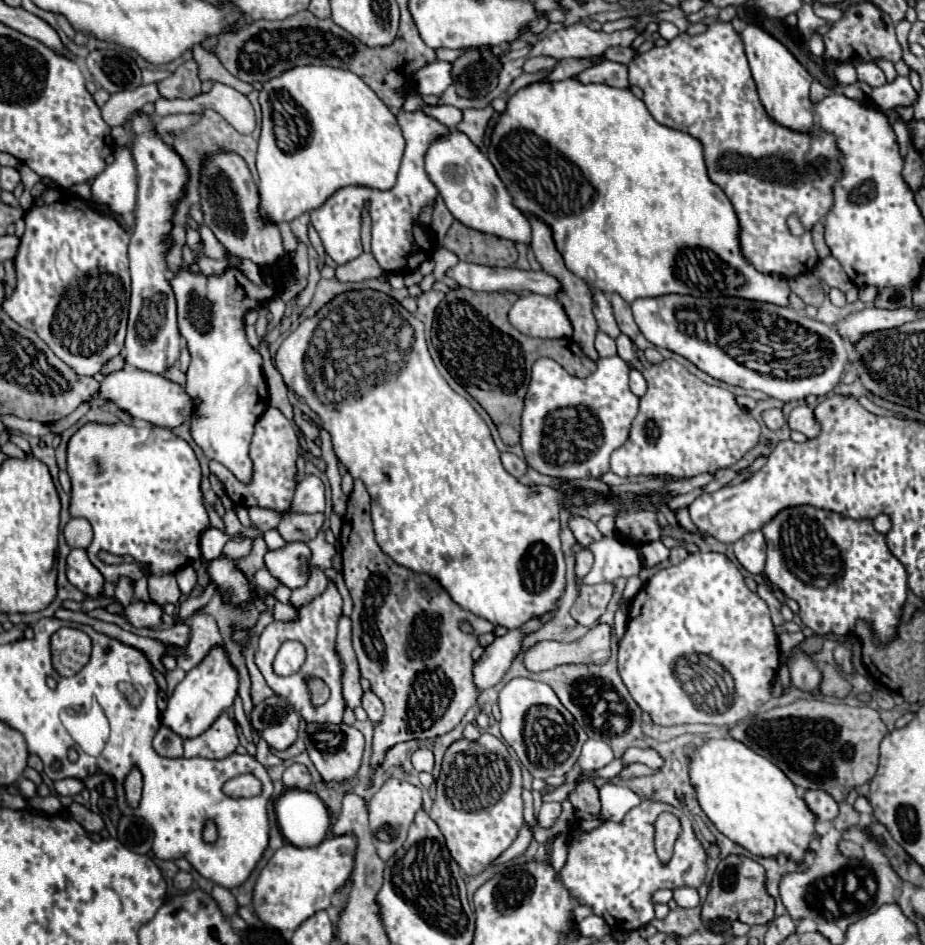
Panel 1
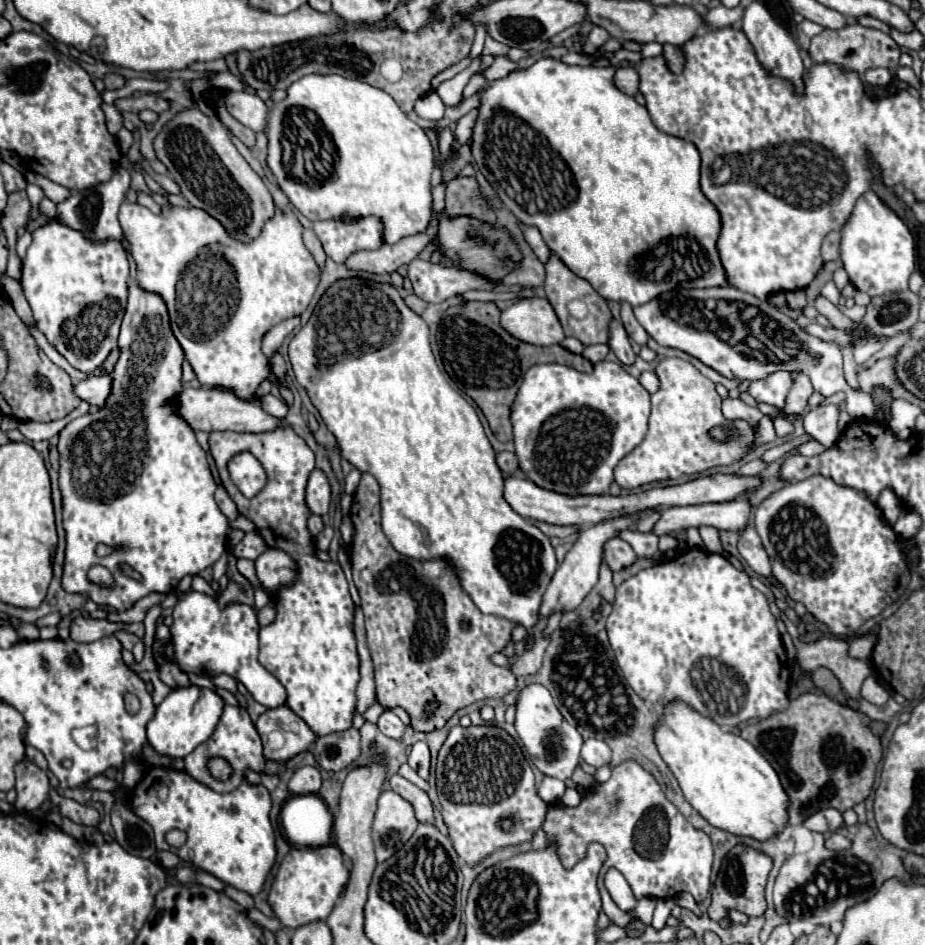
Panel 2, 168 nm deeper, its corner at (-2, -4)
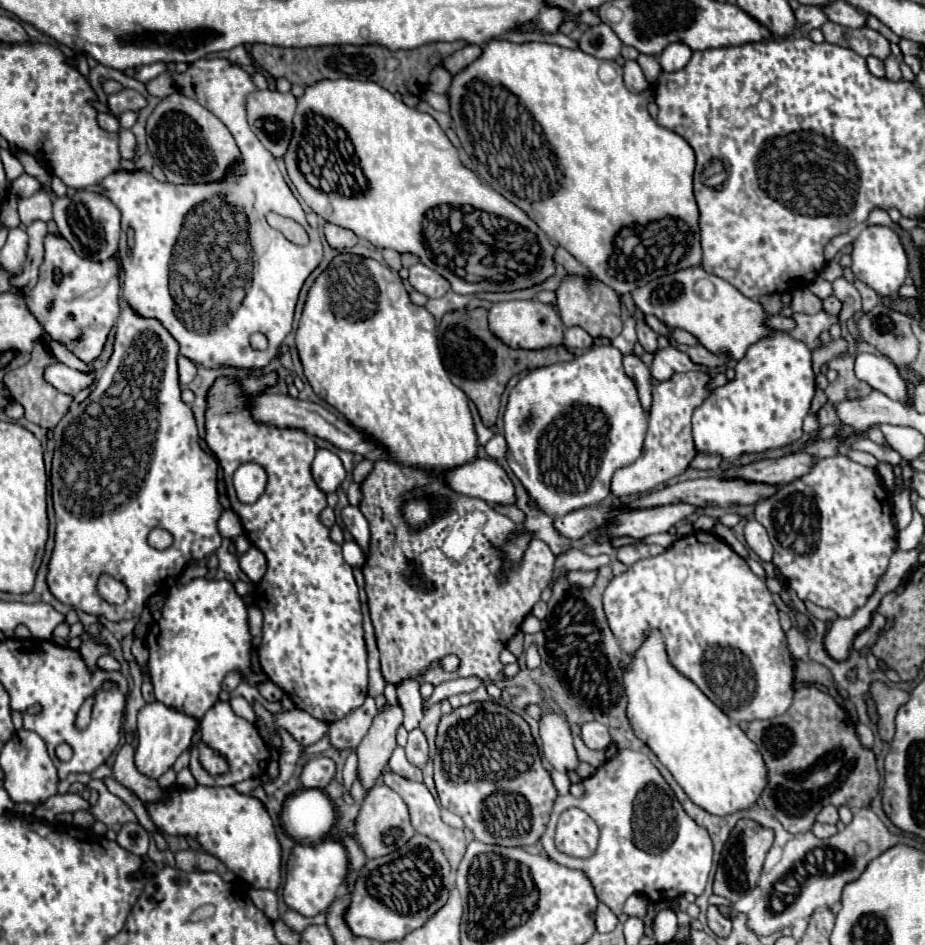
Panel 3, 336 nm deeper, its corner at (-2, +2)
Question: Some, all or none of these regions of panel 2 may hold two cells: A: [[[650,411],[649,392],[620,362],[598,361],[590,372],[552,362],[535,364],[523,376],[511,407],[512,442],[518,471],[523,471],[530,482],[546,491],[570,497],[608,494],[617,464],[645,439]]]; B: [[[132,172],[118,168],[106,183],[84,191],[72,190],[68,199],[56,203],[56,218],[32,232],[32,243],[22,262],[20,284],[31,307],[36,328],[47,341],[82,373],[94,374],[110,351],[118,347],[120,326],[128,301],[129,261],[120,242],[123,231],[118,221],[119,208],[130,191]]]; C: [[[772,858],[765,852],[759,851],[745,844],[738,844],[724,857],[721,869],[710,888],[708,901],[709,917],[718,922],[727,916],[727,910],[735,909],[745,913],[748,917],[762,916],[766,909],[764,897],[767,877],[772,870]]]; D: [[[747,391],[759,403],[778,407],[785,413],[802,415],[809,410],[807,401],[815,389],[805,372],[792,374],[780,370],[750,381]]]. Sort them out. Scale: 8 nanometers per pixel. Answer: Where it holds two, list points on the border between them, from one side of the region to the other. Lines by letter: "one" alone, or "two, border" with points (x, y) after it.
A: one
B: two, border (56, 217), (66, 226), (76, 230), (90, 241), (119, 241)
C: one
D: two, border (794, 374), (793, 384), (783, 409)

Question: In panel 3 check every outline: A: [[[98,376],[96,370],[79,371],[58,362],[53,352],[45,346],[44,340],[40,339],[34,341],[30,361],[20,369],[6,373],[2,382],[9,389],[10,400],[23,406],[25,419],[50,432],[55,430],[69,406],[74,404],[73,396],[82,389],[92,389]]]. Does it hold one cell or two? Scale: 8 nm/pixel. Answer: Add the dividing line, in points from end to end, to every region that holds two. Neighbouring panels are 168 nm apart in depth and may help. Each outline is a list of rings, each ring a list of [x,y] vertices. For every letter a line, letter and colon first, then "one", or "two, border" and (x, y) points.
A: two, border (57, 362), (49, 364), (44, 369), (44, 377), (59, 391), (72, 397)

